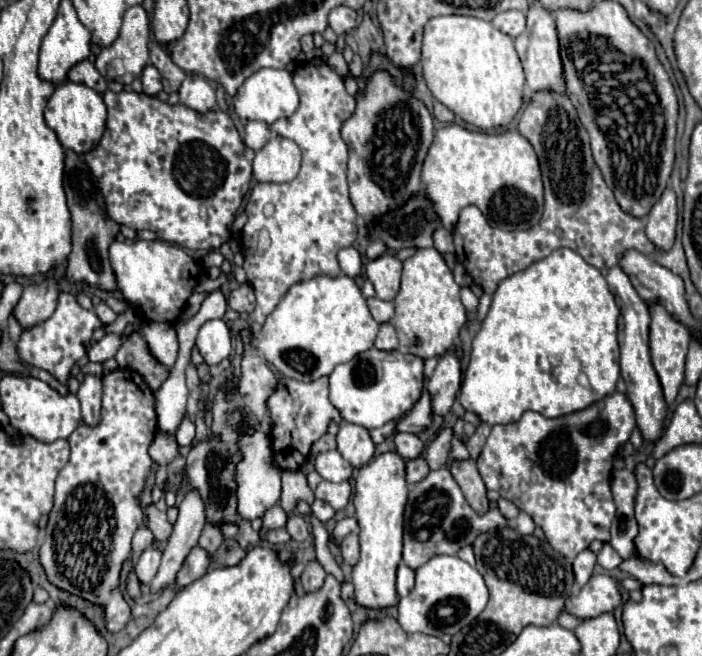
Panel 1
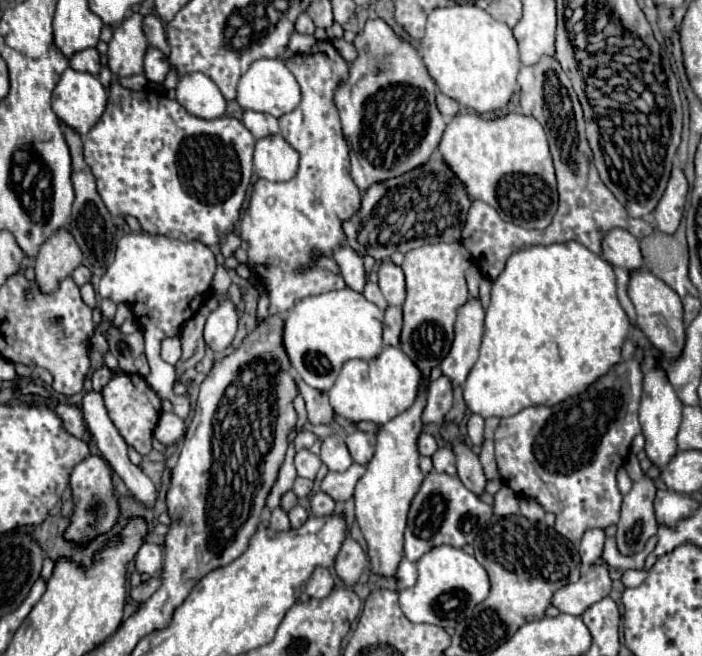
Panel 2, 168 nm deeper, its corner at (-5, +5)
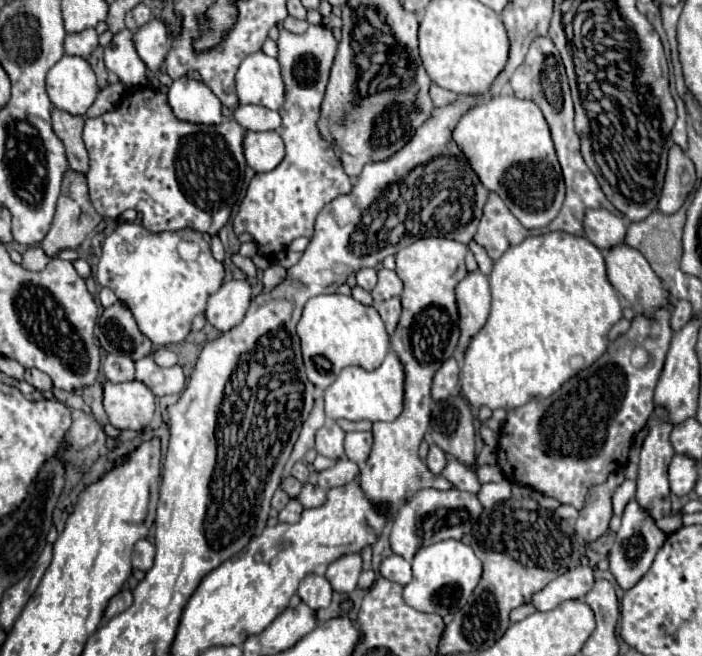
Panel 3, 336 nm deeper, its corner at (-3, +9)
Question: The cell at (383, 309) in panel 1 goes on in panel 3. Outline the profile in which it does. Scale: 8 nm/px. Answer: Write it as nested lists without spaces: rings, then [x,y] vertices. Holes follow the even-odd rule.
[[[361,269],[357,273],[357,285],[363,287],[365,291],[373,291],[377,283],[377,271],[375,269]]]

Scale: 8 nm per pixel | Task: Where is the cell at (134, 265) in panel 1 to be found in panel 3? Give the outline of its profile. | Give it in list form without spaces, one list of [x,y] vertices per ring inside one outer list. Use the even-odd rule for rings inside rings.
[[[125,221],[125,223],[121,223],[107,239],[105,239],[105,243],[103,243],[103,253],[101,253],[101,257],[99,257],[99,263],[97,263],[97,273],[95,273],[95,277],[97,277],[97,283],[101,285],[101,287],[109,287],[117,297],[119,297],[119,301],[123,301],[129,309],[131,309],[131,313],[133,313],[133,317],[135,317],[135,321],[137,321],[137,325],[139,325],[139,329],[141,329],[141,333],[153,343],[153,349],[157,349],[157,347],[161,347],[161,345],[165,345],[165,343],[179,343],[179,341],[183,341],[185,339],[185,335],[191,331],[191,321],[193,321],[193,317],[195,315],[199,315],[199,313],[203,313],[205,311],[205,305],[207,305],[207,299],[209,299],[209,295],[211,293],[215,293],[219,287],[221,287],[221,281],[223,281],[225,275],[224,266],[221,263],[217,263],[215,259],[213,259],[213,255],[211,255],[211,237],[207,235],[207,233],[199,233],[199,231],[187,231],[187,229],[183,229],[183,231],[163,231],[163,233],[151,233],[151,231],[147,231],[143,225],[137,225],[137,223],[129,223],[129,221]],[[181,243],[193,243],[193,245],[197,245],[197,257],[195,259],[191,259],[191,261],[187,261],[185,257],[181,257],[179,255],[179,245]]]

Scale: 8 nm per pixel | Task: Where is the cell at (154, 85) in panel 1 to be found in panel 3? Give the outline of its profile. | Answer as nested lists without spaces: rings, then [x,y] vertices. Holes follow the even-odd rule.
[[[153,19],[151,23],[147,23],[147,27],[141,27],[133,35],[133,41],[135,41],[135,49],[141,57],[141,61],[147,65],[149,71],[157,73],[171,47],[165,25],[159,19]]]

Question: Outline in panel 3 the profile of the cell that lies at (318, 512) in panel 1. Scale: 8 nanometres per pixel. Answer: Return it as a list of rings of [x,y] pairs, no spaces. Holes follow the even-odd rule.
[[[305,483],[297,499],[299,499],[299,503],[301,503],[305,509],[311,509],[311,507],[321,507],[321,505],[327,501],[327,491],[323,491],[319,485]]]

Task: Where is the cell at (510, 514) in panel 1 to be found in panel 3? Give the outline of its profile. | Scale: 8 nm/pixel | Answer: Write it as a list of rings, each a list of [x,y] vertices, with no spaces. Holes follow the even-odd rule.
[[[507,479],[499,483],[485,483],[481,485],[481,491],[477,493],[477,497],[485,509],[493,509],[497,503],[511,497],[511,483]]]

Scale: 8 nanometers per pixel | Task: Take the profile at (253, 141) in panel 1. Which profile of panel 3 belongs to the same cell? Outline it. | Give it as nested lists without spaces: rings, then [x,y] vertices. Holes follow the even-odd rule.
[[[239,105],[233,111],[233,119],[247,131],[273,131],[281,125],[279,113],[263,105]]]

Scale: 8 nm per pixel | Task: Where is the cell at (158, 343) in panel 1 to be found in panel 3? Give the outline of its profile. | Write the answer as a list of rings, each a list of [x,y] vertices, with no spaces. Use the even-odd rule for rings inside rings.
[[[159,347],[155,353],[153,353],[153,361],[159,365],[159,367],[173,367],[177,363],[177,355],[169,349],[169,347]]]

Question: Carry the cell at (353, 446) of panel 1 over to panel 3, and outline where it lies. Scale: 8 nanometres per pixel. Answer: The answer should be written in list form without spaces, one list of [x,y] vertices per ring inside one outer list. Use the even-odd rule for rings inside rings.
[[[353,431],[345,435],[345,455],[351,461],[357,461],[359,465],[367,461],[371,445],[373,445],[373,435],[369,431],[363,431],[363,433]]]

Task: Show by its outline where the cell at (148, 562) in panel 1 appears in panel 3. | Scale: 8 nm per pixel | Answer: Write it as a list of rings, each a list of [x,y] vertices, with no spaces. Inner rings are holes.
[[[147,539],[137,541],[133,549],[133,569],[149,571],[153,567],[153,559],[155,559],[155,547]]]

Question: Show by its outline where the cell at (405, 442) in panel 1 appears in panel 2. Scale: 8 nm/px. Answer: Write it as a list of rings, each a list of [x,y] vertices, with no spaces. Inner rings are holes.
[[[423,433],[423,435],[419,437],[419,453],[431,457],[435,451],[437,451],[437,441],[435,441],[431,435]]]

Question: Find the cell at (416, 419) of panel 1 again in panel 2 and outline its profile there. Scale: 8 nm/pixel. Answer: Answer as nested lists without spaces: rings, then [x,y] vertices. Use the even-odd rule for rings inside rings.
[[[441,375],[431,383],[427,405],[423,411],[423,423],[443,423],[445,413],[453,403],[453,385],[447,375]]]

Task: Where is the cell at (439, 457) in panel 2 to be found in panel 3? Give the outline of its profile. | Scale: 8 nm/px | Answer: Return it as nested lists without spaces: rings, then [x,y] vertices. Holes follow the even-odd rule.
[[[449,459],[445,469],[441,471],[441,477],[445,477],[447,481],[451,481],[455,487],[459,487],[461,491],[471,491],[471,493],[477,493],[481,489],[479,481],[477,481],[477,475],[465,467],[463,463],[459,463],[457,459]]]

